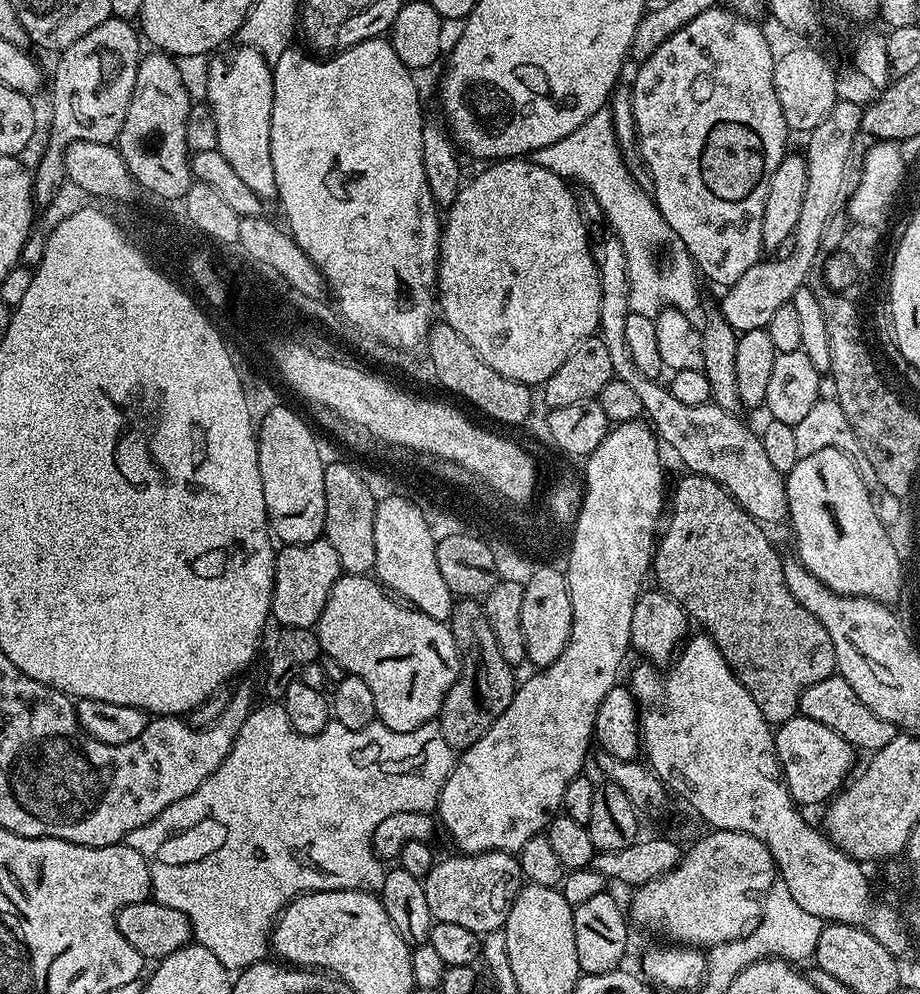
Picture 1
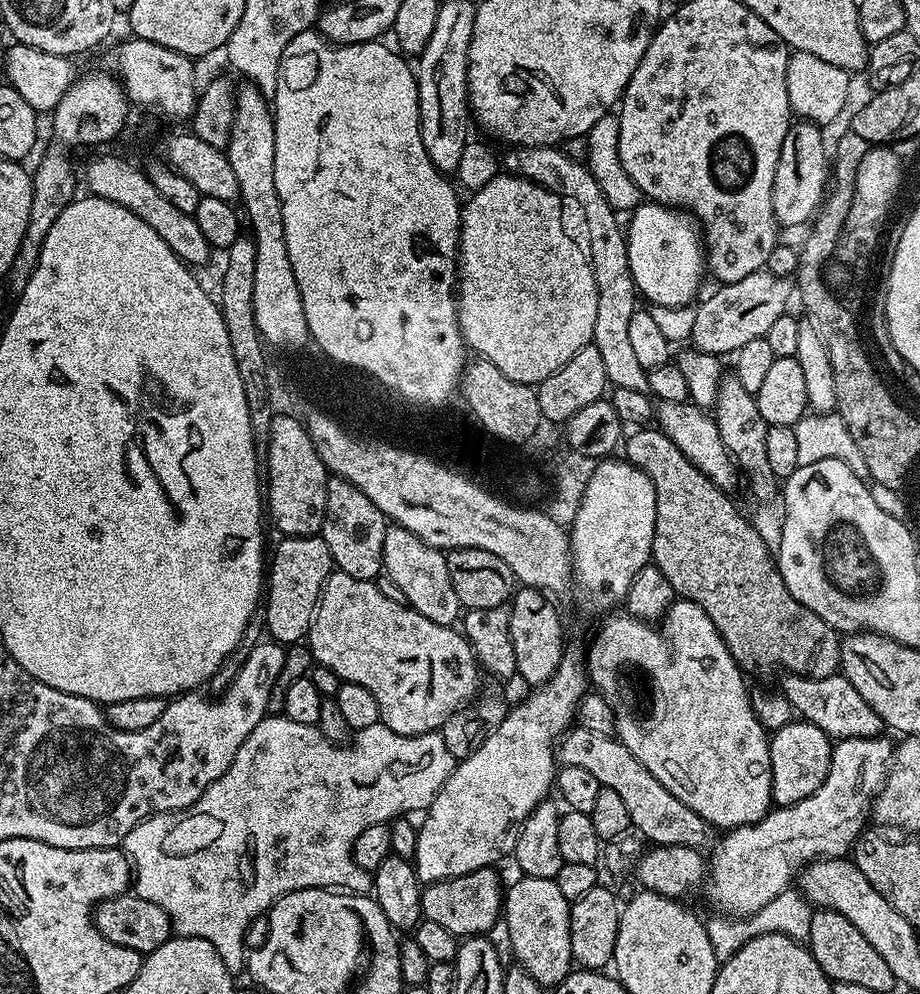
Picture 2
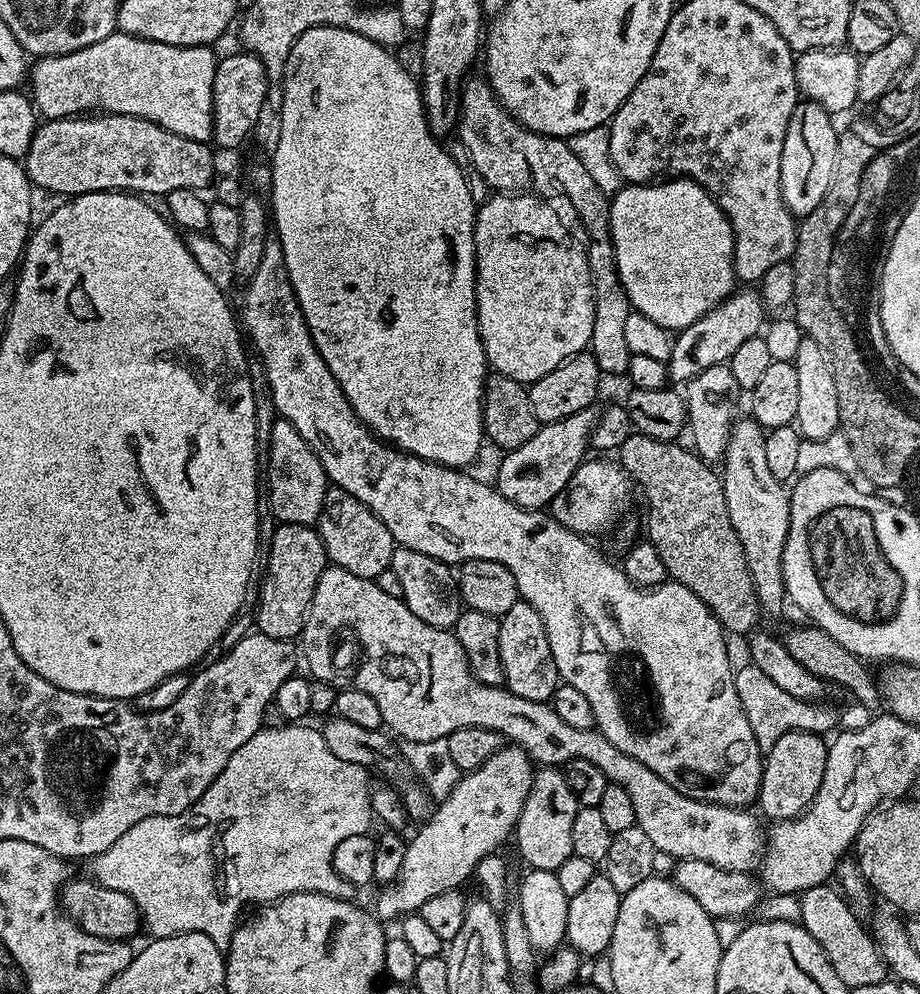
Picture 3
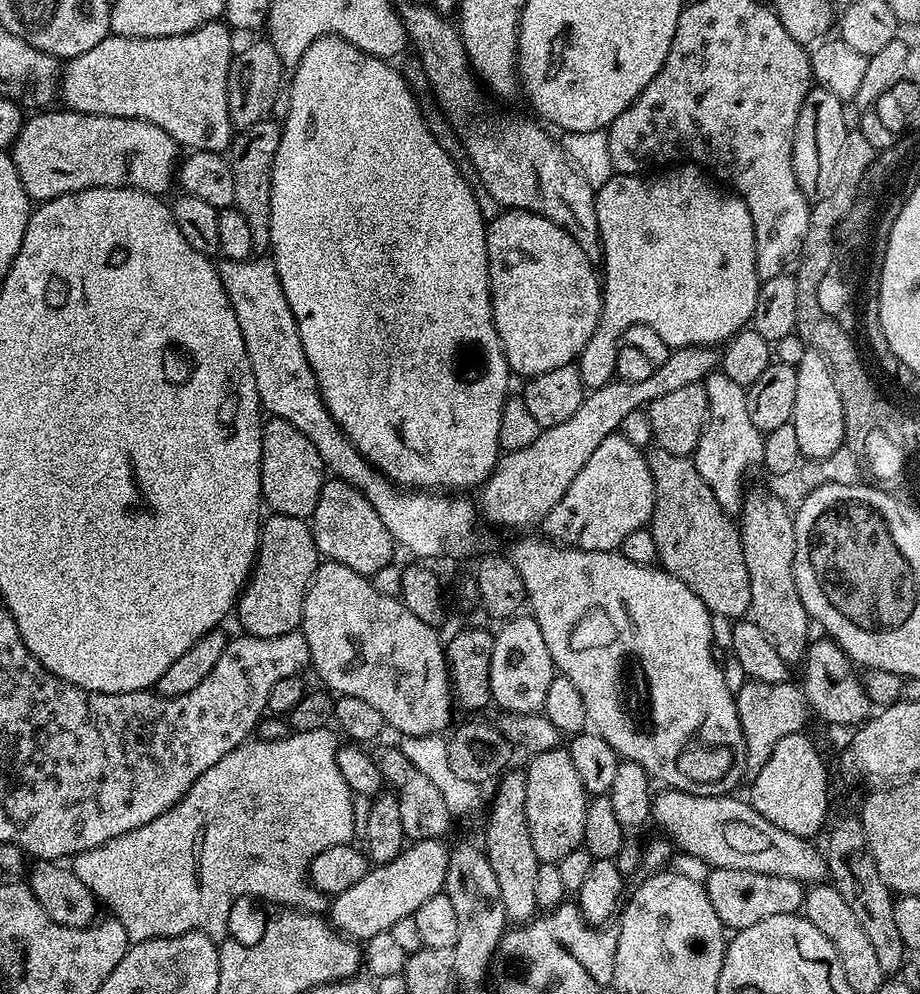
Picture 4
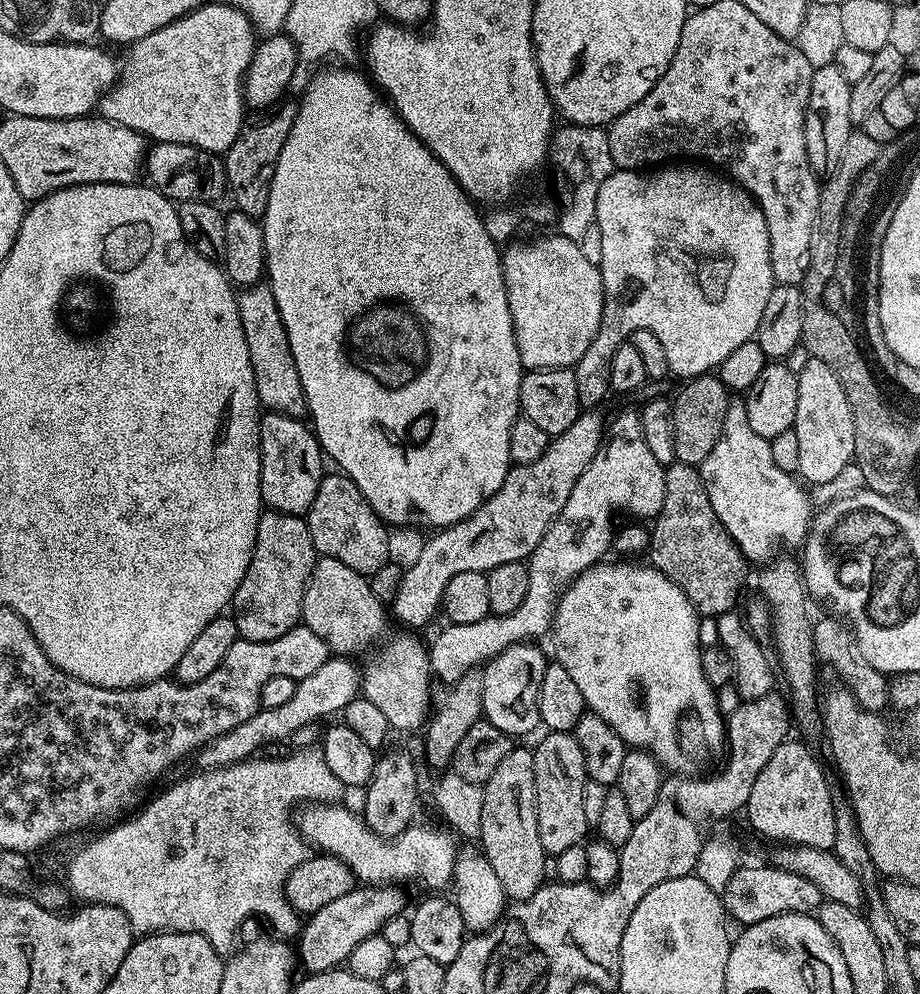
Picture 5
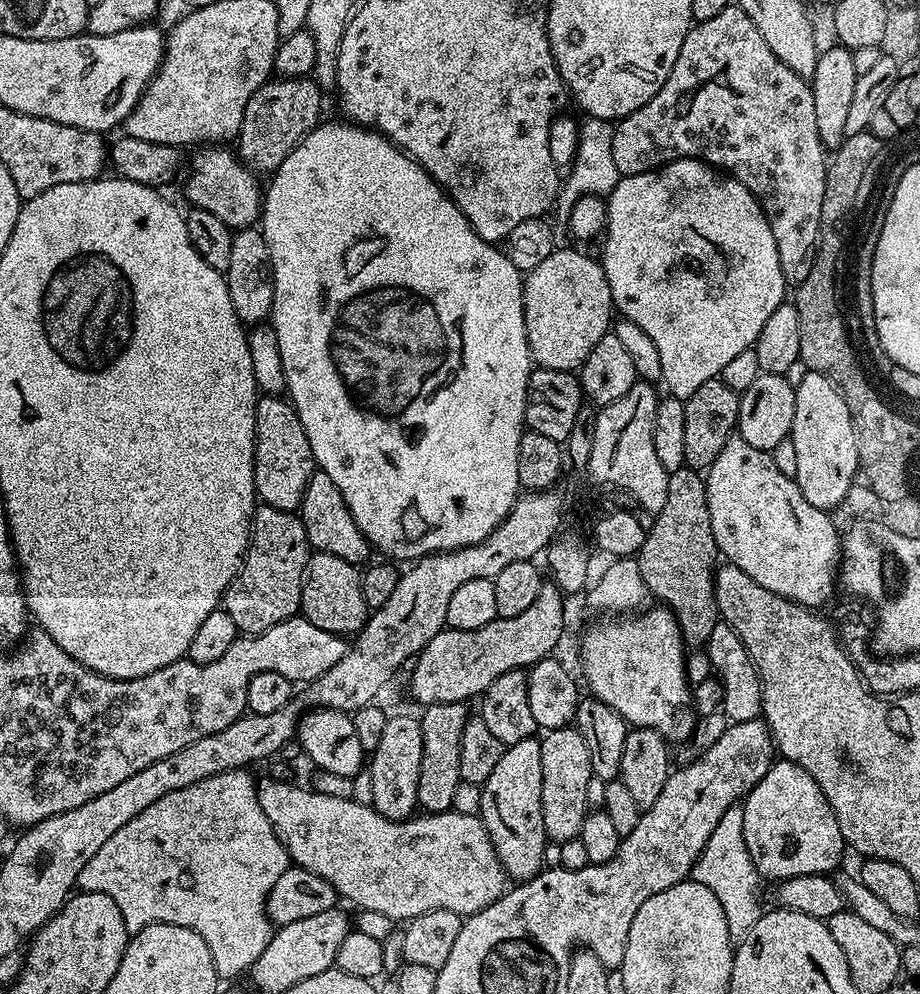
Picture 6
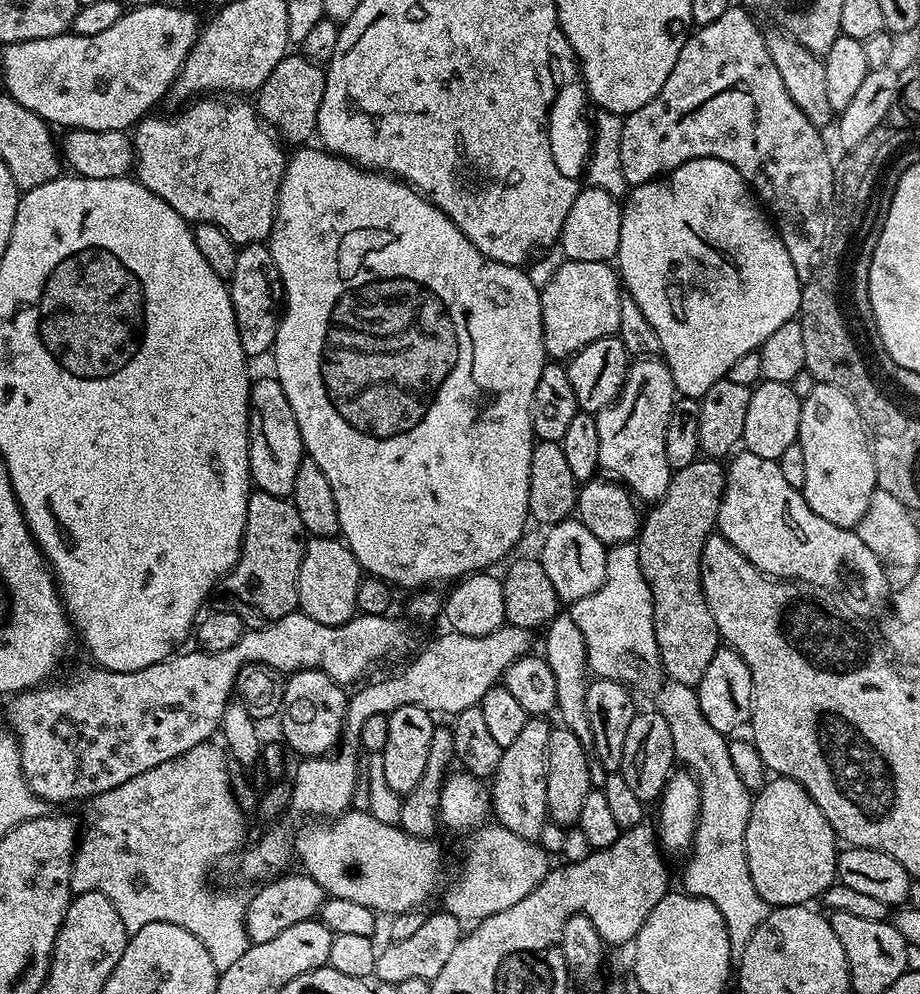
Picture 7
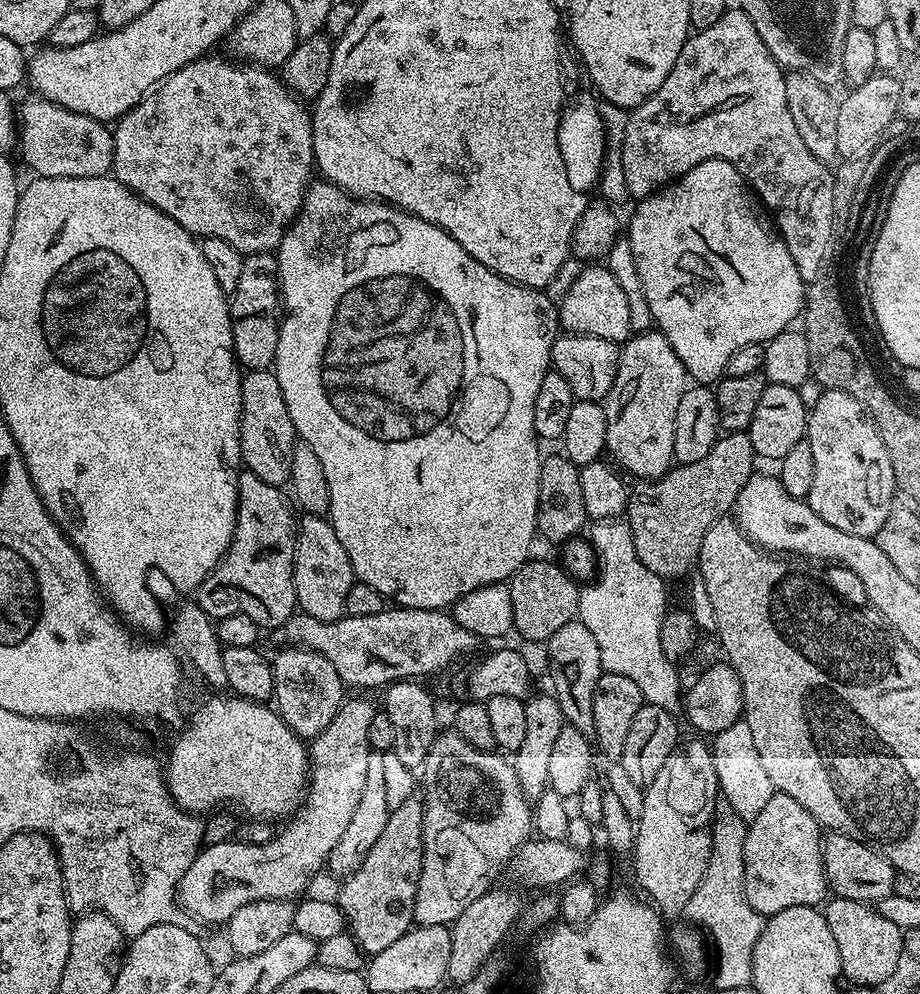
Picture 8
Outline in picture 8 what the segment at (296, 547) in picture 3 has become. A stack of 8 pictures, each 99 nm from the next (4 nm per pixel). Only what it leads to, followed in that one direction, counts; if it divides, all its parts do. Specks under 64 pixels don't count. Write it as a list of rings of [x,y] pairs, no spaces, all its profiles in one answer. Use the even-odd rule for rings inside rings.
[[[241,471],[232,541],[218,567],[196,589],[195,603],[213,618],[241,612],[254,618],[261,629],[279,629],[298,608],[294,590],[297,527],[298,516],[289,493],[262,482],[258,474]]]

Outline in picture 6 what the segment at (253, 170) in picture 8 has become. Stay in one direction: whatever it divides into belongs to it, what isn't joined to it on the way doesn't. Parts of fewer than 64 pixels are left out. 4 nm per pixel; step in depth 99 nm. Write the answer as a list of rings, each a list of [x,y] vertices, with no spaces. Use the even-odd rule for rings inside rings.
[[[204,146],[197,152],[200,153],[193,158],[188,181],[184,184],[187,203],[193,208],[210,210],[210,214],[222,218],[230,229],[253,227],[262,216],[261,177],[249,169],[231,147]]]

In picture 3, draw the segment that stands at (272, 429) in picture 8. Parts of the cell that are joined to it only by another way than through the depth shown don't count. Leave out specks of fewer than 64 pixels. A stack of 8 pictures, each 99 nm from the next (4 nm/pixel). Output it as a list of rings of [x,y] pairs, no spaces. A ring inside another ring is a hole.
[[[279,418],[273,422],[268,452],[268,504],[277,516],[275,519],[281,524],[315,525],[320,519],[322,502],[330,486],[326,470],[322,470],[322,462],[318,462],[318,454],[309,446],[306,438],[302,438],[302,434],[290,426],[290,422]]]

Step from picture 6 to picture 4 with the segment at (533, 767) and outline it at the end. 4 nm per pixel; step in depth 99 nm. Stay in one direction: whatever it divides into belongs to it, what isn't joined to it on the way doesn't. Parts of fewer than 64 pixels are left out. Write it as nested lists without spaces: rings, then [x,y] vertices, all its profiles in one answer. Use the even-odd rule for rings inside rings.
[[[505,771],[495,785],[496,793],[492,796],[482,847],[494,869],[494,878],[498,878],[505,917],[513,925],[523,926],[538,912],[537,881],[541,860],[534,854],[530,826],[526,826],[526,778],[523,771],[512,771]]]

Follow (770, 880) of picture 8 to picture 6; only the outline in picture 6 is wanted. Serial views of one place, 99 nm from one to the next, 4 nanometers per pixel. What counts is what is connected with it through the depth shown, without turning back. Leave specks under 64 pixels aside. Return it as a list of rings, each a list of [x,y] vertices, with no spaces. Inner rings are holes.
[[[777,759],[770,770],[766,770],[762,782],[758,782],[758,786],[754,786],[754,790],[750,790],[744,797],[742,807],[742,834],[746,838],[746,850],[750,850],[756,873],[765,881],[779,882],[806,874],[823,876],[835,873],[835,868],[840,864],[840,855],[846,852],[842,830],[826,794],[822,794],[818,782],[810,778],[810,774],[802,770],[802,766],[792,760]]]

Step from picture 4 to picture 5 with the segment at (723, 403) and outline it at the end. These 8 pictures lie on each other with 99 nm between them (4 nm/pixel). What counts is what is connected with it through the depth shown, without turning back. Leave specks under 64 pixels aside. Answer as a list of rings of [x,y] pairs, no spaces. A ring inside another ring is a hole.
[[[732,402],[726,410],[726,420],[722,422],[720,440],[714,442],[714,450],[710,450],[710,454],[706,454],[706,458],[698,466],[704,489],[710,498],[710,506],[714,506],[714,514],[718,514],[718,522],[722,522],[726,534],[738,546],[745,561],[752,563],[753,560],[756,566],[763,566],[777,559],[779,552],[776,551],[780,547],[799,549],[808,537],[808,528],[812,525],[814,515],[814,505],[809,493],[797,483],[793,473],[778,470],[774,456],[770,454],[771,445],[770,440],[754,434],[746,418],[746,406],[742,402]]]

